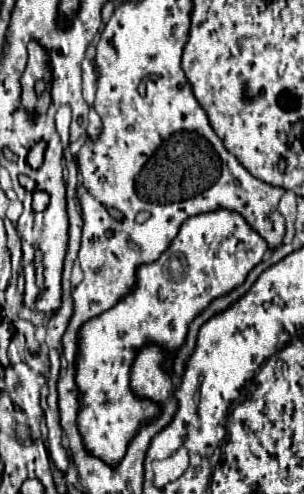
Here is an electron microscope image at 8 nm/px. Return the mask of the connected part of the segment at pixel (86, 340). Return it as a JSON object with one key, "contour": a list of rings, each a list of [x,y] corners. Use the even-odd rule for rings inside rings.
{"contour":[[[215,209],[209,213],[199,213],[189,217],[181,229],[179,235],[173,239],[169,249],[153,263],[139,265],[139,277],[135,281],[135,287],[121,297],[115,307],[111,307],[107,313],[101,313],[99,317],[93,317],[85,321],[79,329],[79,353],[75,359],[75,383],[79,389],[79,413],[77,413],[77,429],[83,439],[83,445],[87,453],[93,457],[99,457],[103,463],[115,467],[125,457],[127,445],[135,433],[151,423],[161,411],[159,405],[151,399],[141,399],[135,393],[131,393],[129,387],[129,373],[131,365],[147,343],[159,345],[163,351],[169,353],[169,357],[163,363],[163,369],[171,369],[171,355],[175,349],[179,349],[185,341],[187,325],[215,299],[223,297],[223,293],[231,293],[235,285],[241,285],[249,271],[263,261],[263,255],[267,253],[267,241],[253,229],[249,223],[235,211],[229,209]],[[157,265],[163,265],[159,271]]]}

